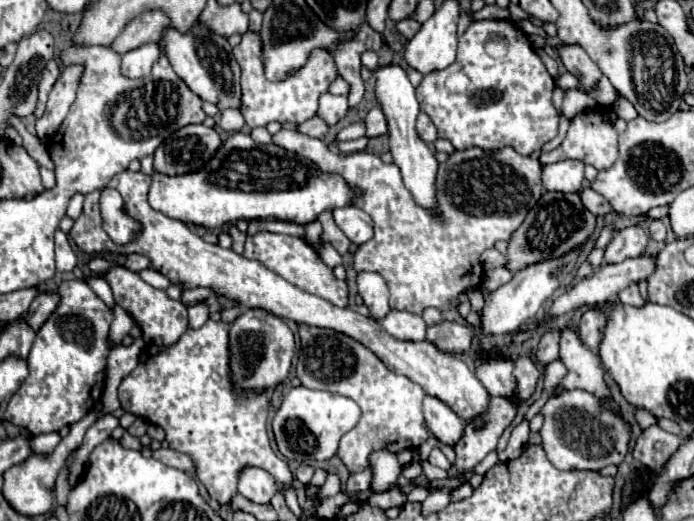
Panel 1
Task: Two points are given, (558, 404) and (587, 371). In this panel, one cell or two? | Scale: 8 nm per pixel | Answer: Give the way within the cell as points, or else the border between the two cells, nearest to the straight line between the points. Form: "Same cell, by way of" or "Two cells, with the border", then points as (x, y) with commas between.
Two cells, with the border (554, 393), (559, 395), (561, 392), (574, 389), (588, 391), (588, 393), (596, 395), (604, 404), (604, 407), (621, 415)

